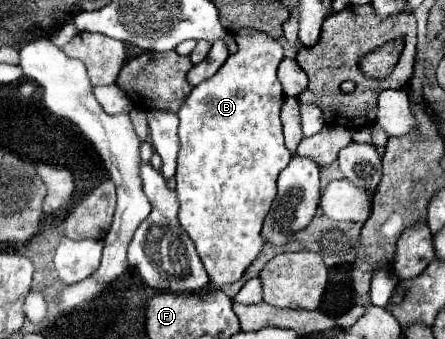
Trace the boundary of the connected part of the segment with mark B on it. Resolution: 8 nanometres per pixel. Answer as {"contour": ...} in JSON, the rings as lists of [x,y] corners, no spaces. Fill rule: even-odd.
{"contour":[[[240,29],[236,33],[236,55],[230,55],[226,63],[218,69],[214,77],[196,85],[186,97],[182,109],[178,111],[180,127],[180,153],[176,167],[176,193],[180,201],[180,225],[190,235],[196,251],[210,275],[210,291],[222,285],[234,283],[242,277],[246,267],[260,253],[264,241],[260,237],[262,221],[276,197],[278,173],[292,159],[290,151],[284,147],[280,105],[284,99],[282,85],[276,79],[278,63],[282,61],[282,45],[258,33],[254,29]]]}

